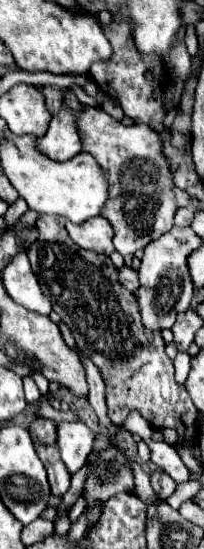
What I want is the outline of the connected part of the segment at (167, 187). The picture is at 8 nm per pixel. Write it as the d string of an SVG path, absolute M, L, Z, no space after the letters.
M81 104L81 110L73 112L77 116L83 150L89 152L101 164L101 168L109 170L109 198L101 214L115 230L115 250L121 256L133 256L151 240L157 240L169 232L177 212L173 180L165 156L161 154L161 142L157 134L149 130L149 126L123 126L101 108Z

